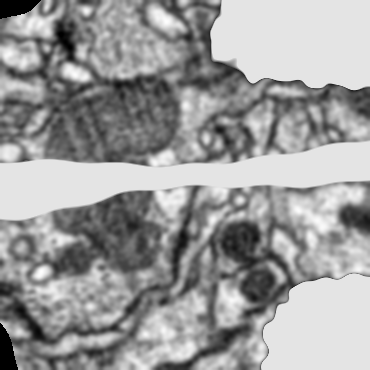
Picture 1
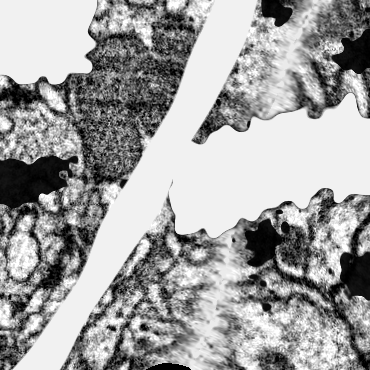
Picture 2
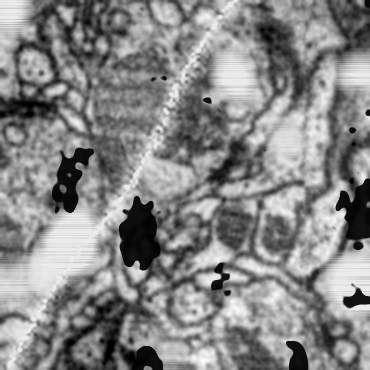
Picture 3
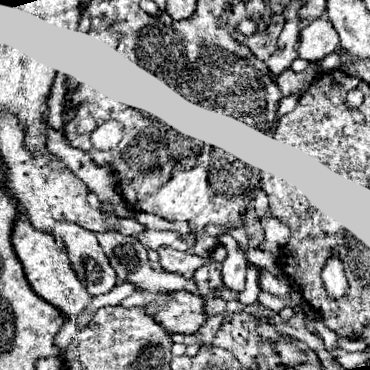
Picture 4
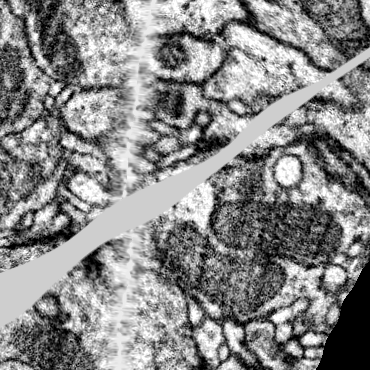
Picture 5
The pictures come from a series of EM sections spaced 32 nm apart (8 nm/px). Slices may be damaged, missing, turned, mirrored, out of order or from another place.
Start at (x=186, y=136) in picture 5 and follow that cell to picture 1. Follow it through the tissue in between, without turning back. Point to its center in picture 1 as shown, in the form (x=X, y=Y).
(x=168, y=333)

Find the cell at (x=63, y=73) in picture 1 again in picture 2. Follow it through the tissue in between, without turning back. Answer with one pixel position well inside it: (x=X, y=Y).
(x=49, y=94)

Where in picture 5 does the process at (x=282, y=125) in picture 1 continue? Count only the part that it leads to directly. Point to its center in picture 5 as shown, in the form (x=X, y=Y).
(x=90, y=114)

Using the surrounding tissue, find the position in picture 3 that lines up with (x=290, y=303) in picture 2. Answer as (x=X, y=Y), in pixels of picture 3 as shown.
(x=264, y=284)

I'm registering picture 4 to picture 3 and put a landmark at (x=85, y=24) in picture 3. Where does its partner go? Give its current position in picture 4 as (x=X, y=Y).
(x=261, y=7)

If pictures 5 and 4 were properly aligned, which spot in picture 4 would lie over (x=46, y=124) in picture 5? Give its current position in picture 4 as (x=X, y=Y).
(x=211, y=337)

